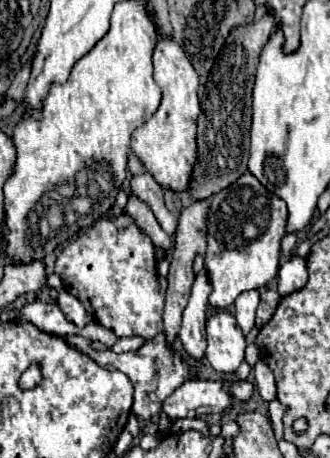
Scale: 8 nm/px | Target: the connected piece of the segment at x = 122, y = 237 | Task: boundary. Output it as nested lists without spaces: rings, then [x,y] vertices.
[[[126,212],[116,218],[98,218],[62,250],[54,272],[62,278],[64,290],[76,296],[86,312],[118,338],[142,336],[150,340],[162,332],[166,292],[158,282],[154,244]]]

